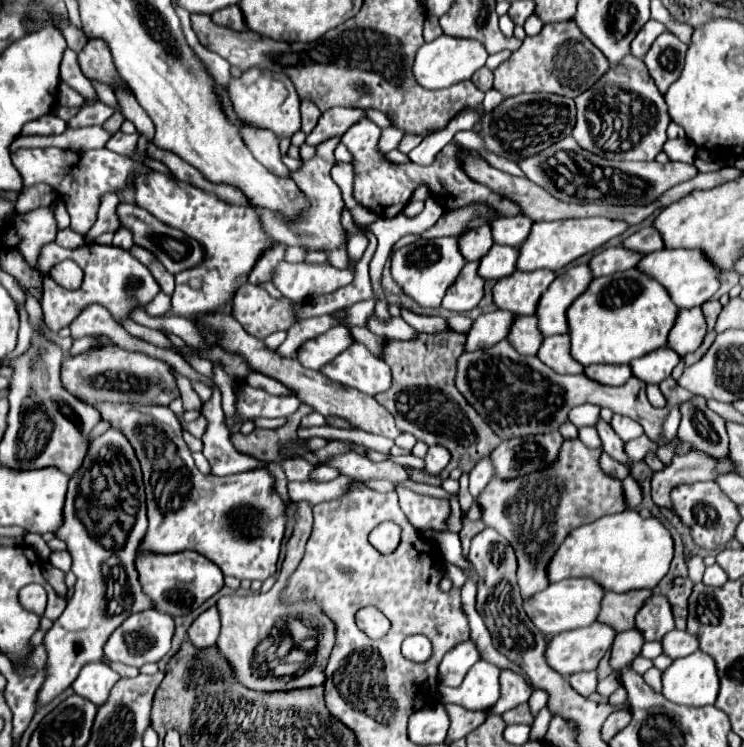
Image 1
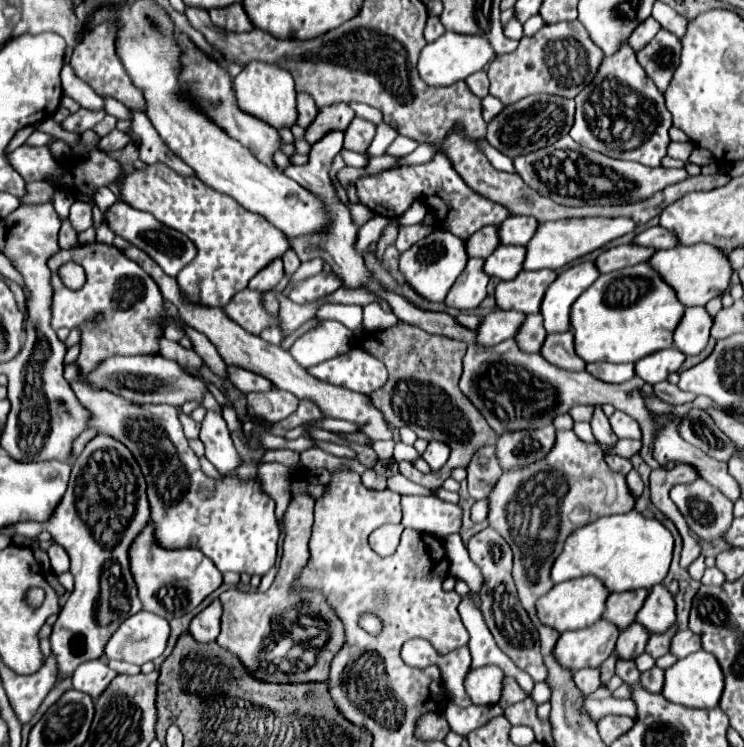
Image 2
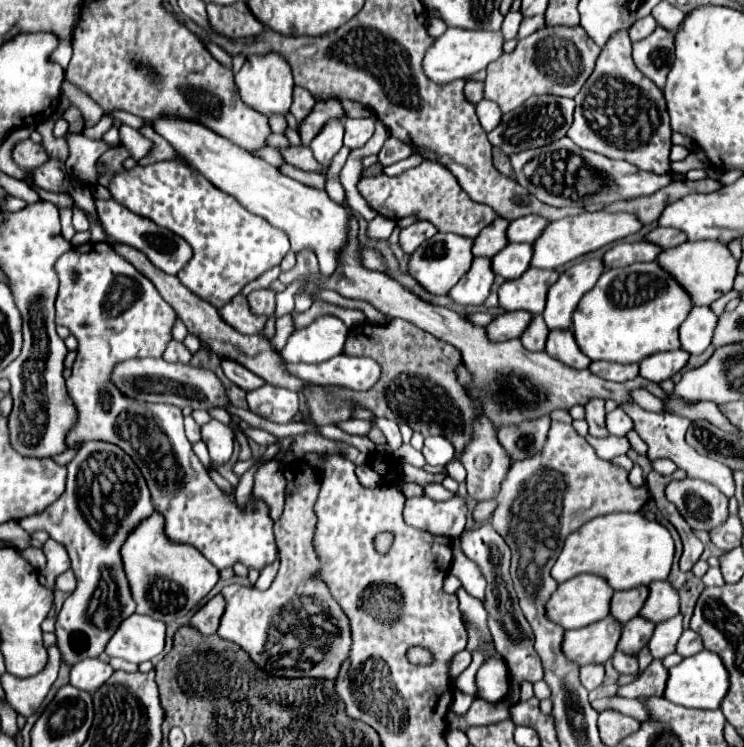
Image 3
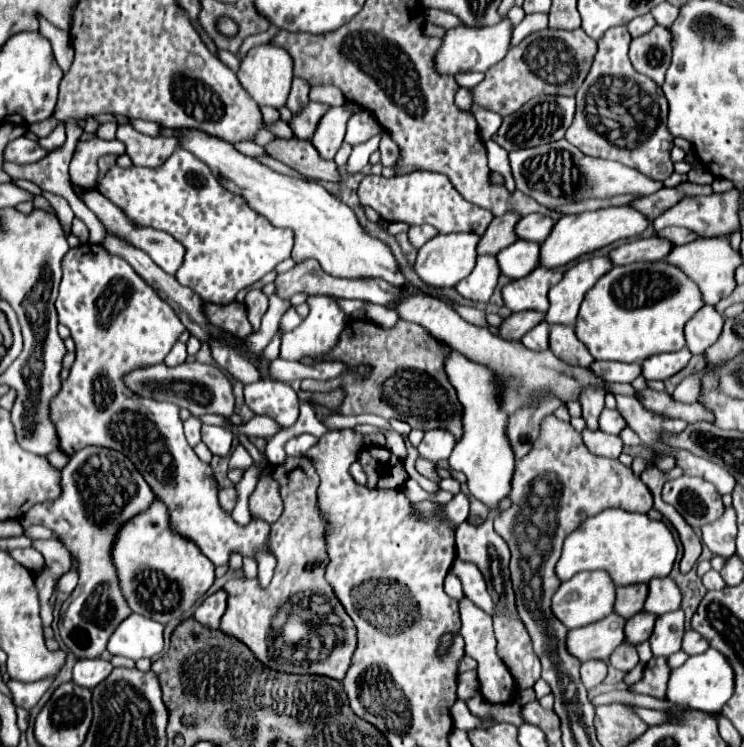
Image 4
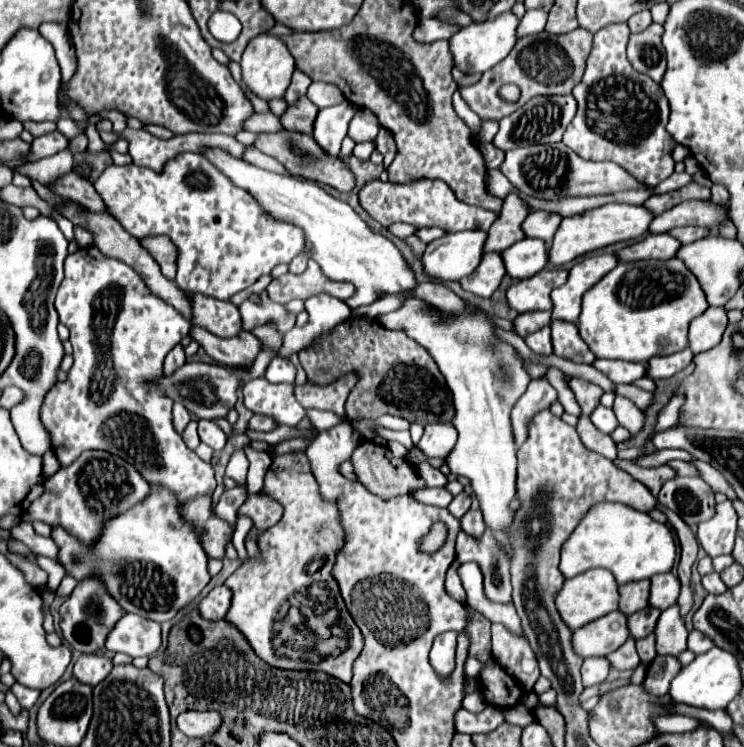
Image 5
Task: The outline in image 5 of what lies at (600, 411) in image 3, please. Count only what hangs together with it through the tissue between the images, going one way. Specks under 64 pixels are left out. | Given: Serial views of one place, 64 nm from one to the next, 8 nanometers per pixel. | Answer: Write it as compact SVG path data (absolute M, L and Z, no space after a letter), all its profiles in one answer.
M572 378L570 380L570 388L576 394L576 400L578 400L580 408L582 408L582 416L590 418L592 412L598 408L604 390L600 386L596 386L596 384L580 380L580 378Z

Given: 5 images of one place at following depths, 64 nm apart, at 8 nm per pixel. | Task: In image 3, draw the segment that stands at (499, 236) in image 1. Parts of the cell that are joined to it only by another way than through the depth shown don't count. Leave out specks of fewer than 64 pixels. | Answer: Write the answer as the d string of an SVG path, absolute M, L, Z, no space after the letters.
M540 216L516 218L516 220L512 220L508 224L508 230L506 230L508 242L526 242L526 244L532 244L542 234L546 224L548 222L542 220Z

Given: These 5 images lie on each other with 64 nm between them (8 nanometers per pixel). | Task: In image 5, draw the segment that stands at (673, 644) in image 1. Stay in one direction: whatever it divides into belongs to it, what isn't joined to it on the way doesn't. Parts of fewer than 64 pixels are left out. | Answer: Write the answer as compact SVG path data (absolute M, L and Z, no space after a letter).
M692 630L692 632L688 634L688 650L690 650L690 652L694 652L694 654L704 654L704 652L708 652L712 646L714 646L714 642L712 642L710 638L706 638L704 634L698 634L696 630Z

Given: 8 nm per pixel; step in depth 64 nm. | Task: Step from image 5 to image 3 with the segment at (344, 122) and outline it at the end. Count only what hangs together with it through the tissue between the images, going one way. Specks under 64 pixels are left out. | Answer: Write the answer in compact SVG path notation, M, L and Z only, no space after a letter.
M330 122L322 132L312 140L312 154L316 162L322 166L330 166L334 154L342 148L342 136L344 136L344 124L342 122Z

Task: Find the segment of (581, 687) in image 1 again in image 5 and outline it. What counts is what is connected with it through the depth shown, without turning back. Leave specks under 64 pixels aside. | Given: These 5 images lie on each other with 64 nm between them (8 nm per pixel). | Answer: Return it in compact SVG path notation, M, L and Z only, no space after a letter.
M586 658L582 664L582 682L584 686L596 686L606 680L610 662L606 658Z

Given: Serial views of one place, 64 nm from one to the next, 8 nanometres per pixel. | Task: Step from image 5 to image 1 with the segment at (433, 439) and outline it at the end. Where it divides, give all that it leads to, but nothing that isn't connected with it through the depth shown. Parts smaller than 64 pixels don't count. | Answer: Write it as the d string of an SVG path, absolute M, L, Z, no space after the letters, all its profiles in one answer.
M428 448L424 462L426 462L424 470L430 476L438 476L446 468L446 464L450 462L450 452L446 452L446 448Z

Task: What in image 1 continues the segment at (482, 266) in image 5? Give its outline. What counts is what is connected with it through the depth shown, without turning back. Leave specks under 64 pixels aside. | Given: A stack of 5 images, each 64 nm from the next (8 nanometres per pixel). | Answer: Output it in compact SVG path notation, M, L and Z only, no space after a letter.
M468 262L462 272L458 274L458 280L450 286L450 292L446 292L442 306L446 310L454 312L468 312L478 306L478 302L484 296L484 280L476 274L478 262Z

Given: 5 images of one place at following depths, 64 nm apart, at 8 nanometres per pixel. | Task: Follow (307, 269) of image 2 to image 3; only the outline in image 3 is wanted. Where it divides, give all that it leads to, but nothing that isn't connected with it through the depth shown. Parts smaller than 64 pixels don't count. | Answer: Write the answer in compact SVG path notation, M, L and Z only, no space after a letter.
M298 278L298 280L294 280L294 283L289 285L284 291L277 293L275 309L276 319L294 310L295 302L293 295L295 295L304 282L306 282L306 278Z

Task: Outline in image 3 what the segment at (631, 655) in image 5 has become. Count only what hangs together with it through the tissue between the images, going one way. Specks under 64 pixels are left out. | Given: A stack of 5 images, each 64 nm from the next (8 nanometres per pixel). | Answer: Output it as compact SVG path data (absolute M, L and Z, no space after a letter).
M614 652L612 662L614 662L614 668L620 674L638 674L638 660L636 660L636 656L628 656L624 652Z

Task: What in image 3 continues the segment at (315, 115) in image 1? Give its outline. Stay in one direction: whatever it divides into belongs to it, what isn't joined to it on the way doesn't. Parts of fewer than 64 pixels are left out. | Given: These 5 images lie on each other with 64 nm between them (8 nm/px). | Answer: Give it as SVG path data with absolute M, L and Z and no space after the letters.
M294 88L294 104L292 104L292 114L294 114L294 118L298 120L298 122L302 122L310 112L312 112L312 108L314 108L314 104L316 104L316 100L310 96L310 92L308 90L304 90L304 88Z

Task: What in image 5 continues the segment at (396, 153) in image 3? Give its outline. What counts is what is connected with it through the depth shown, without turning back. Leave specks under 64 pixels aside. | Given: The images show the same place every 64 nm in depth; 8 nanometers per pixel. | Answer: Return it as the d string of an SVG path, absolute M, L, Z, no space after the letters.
M380 128L378 132L378 138L376 138L376 148L378 152L384 156L384 168L388 168L396 156L396 142L392 138L392 134L384 128Z

